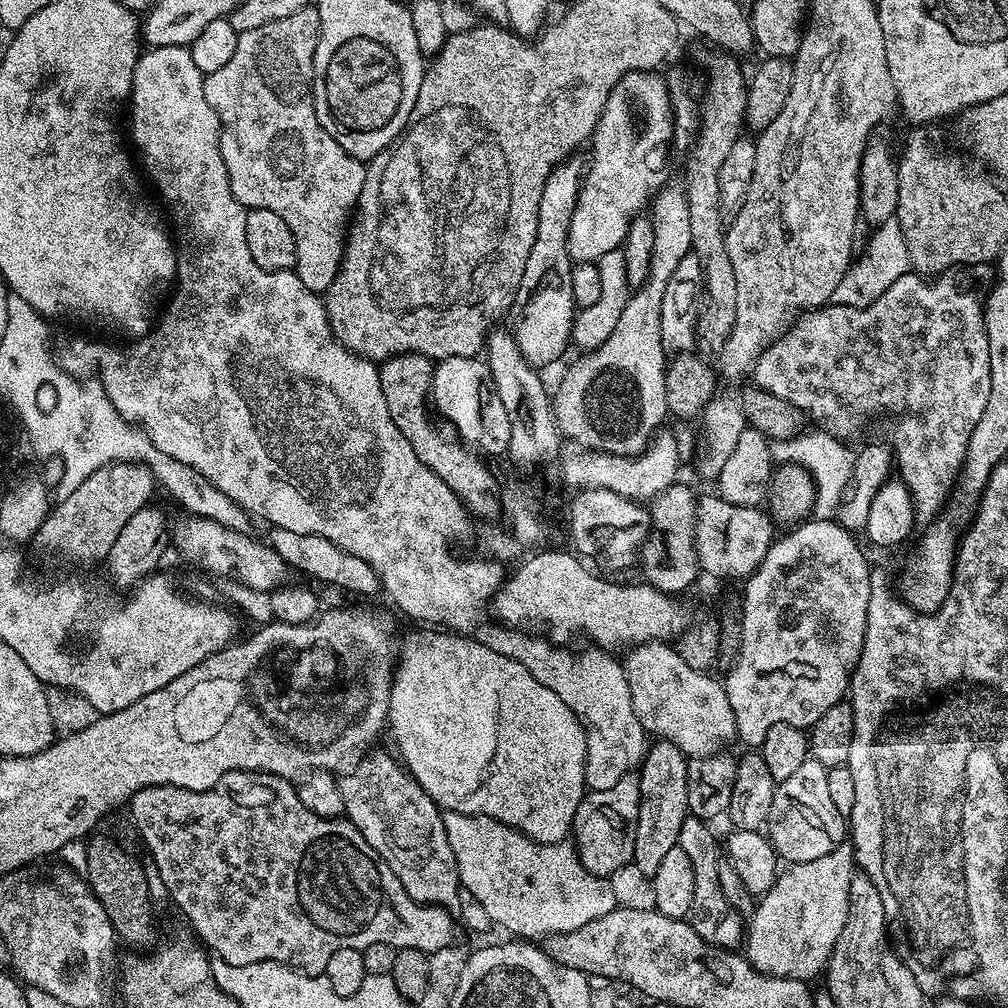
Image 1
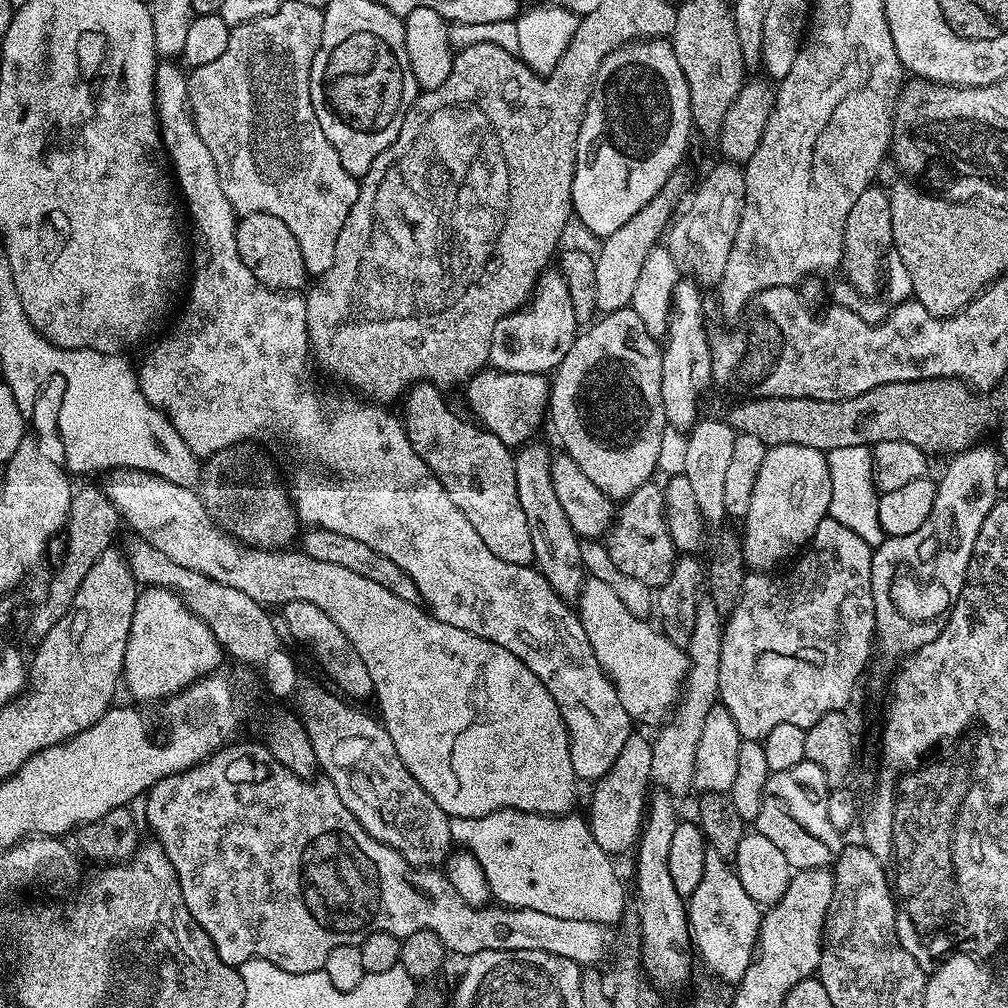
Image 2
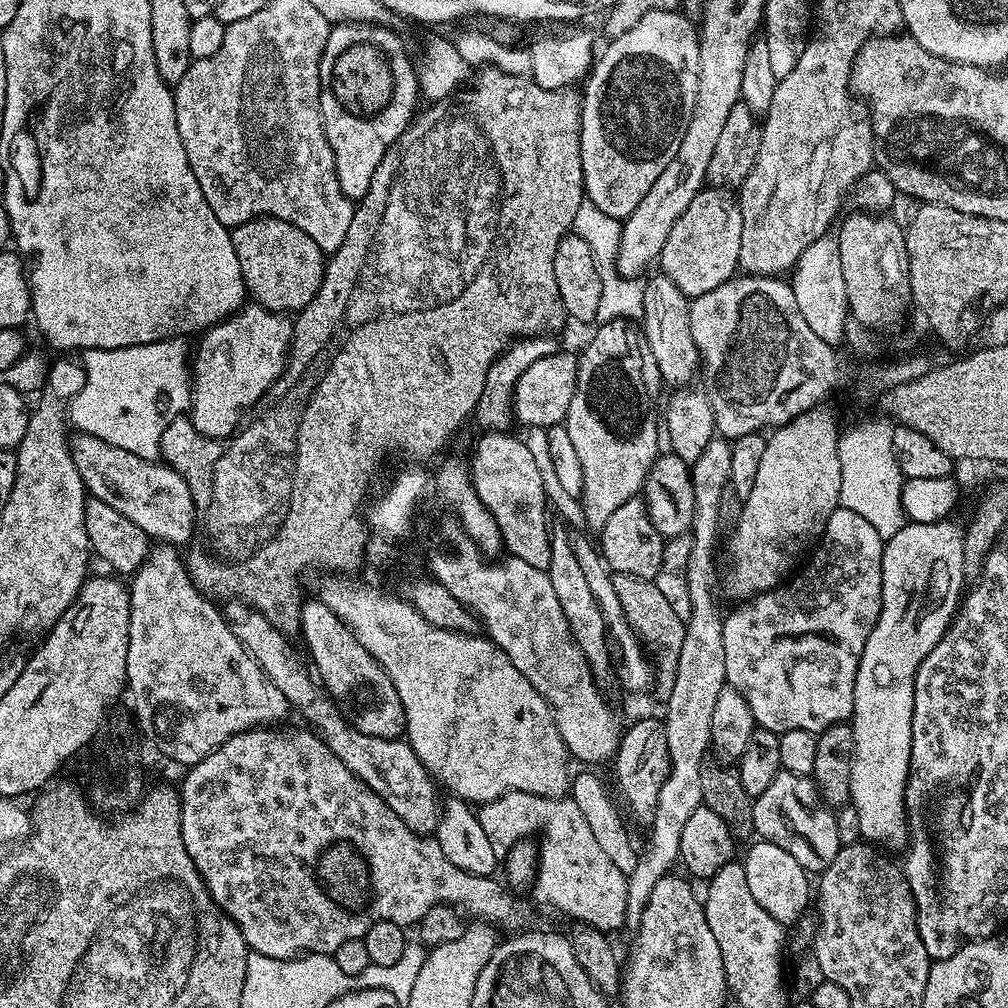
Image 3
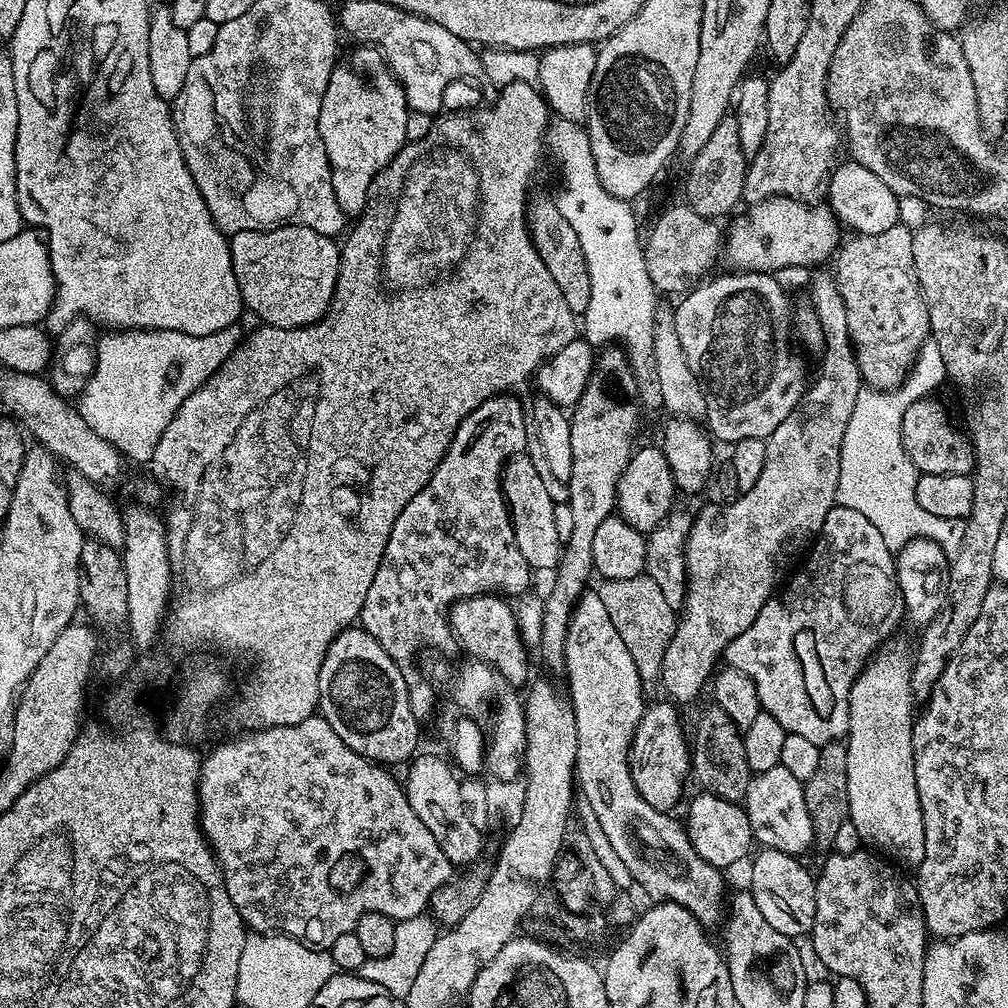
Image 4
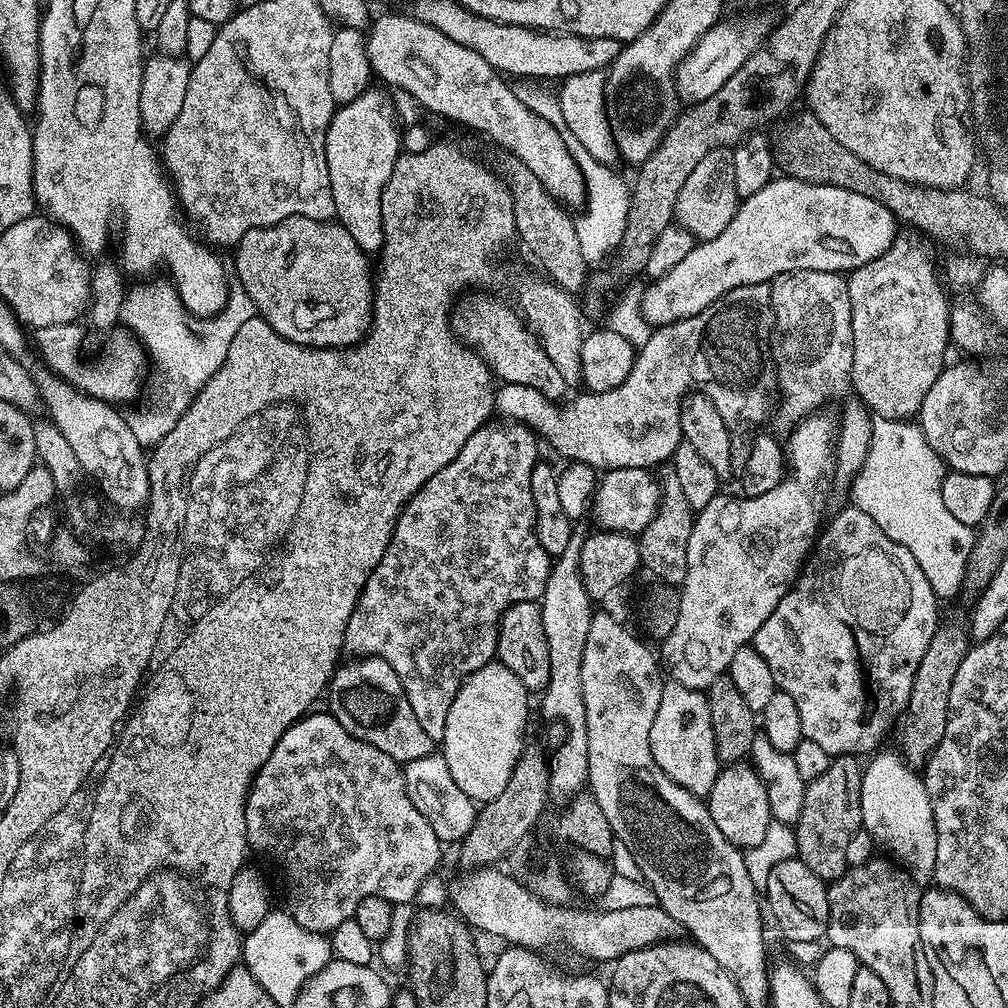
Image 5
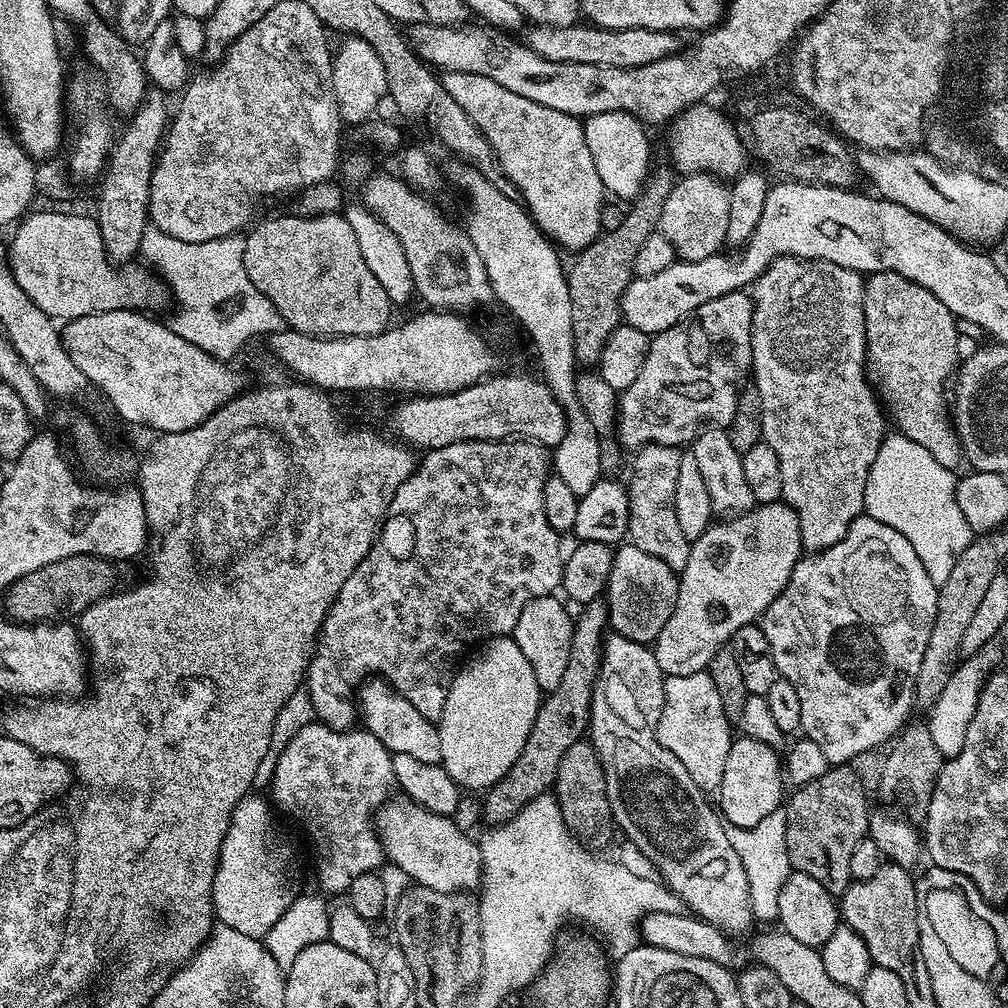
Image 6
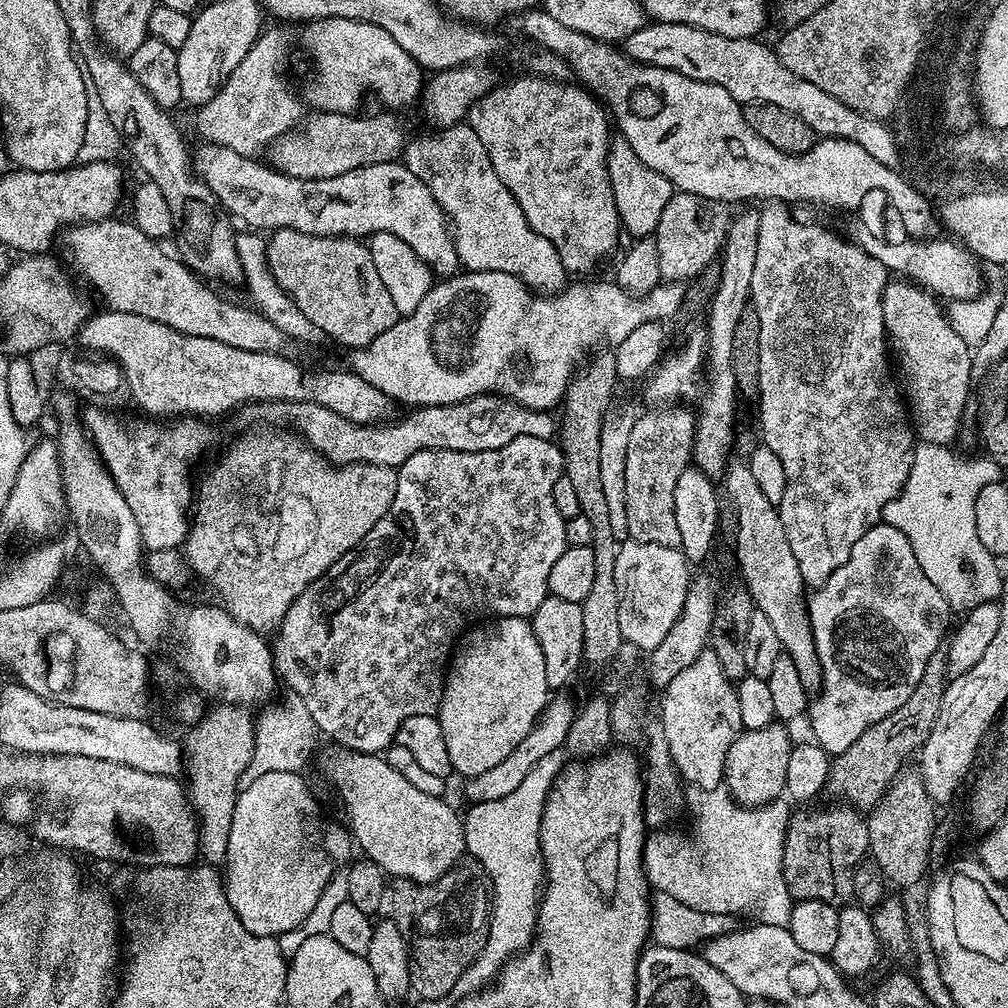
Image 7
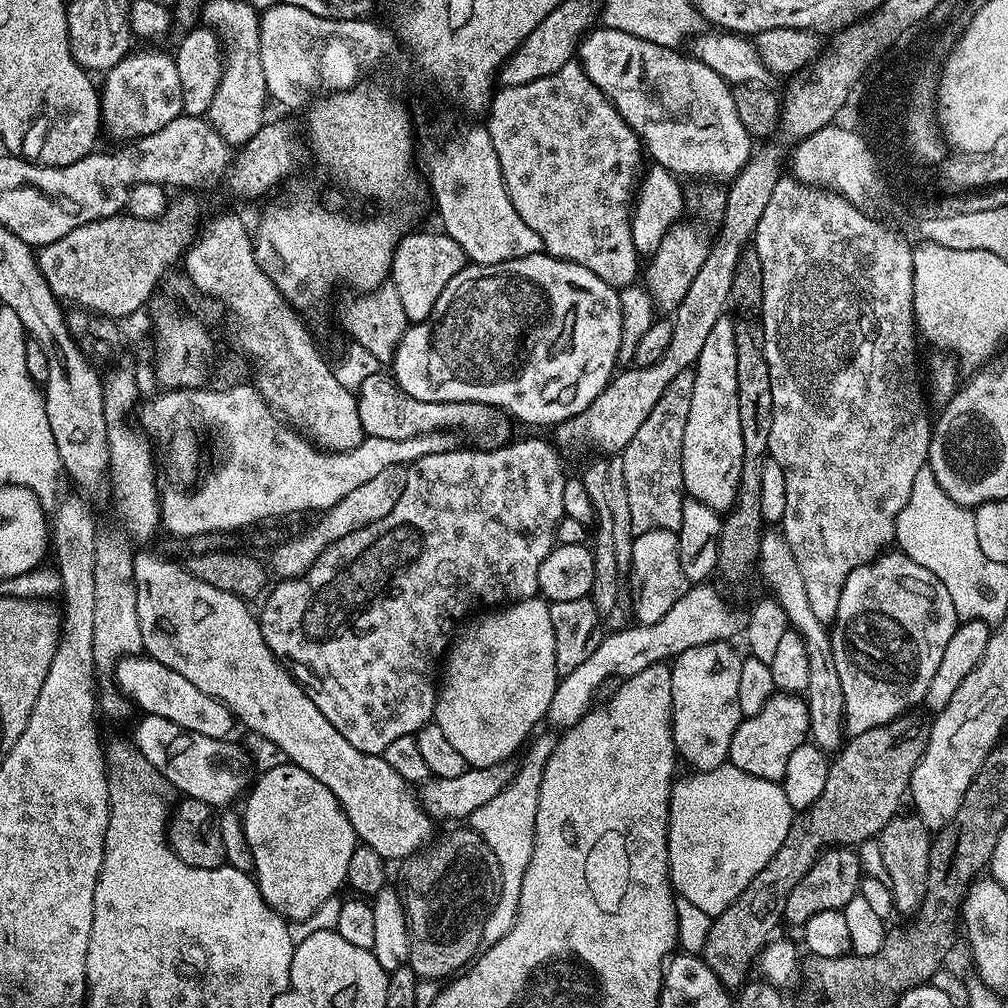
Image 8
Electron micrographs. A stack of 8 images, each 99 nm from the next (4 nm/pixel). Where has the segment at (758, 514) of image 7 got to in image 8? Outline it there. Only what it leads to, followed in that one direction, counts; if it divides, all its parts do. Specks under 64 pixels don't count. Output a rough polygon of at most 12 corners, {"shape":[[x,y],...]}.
{"shape":[[783,531],[763,533],[759,568],[810,658],[808,730],[846,740],[832,637],[810,610]]}

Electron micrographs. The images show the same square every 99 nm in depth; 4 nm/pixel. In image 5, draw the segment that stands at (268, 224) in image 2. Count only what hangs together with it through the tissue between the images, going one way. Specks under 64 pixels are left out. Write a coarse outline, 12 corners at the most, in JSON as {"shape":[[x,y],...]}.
{"shape":[[291,216],[235,245],[239,287],[290,342],[349,348],[369,257]]}

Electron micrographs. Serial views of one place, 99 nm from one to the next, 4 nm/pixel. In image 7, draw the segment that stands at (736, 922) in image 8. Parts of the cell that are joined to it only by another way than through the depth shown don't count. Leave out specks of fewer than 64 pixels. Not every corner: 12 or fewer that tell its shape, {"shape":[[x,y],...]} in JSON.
{"shape":[[934,650],[914,694],[834,757],[827,795],[875,807],[924,747],[948,689]]}

